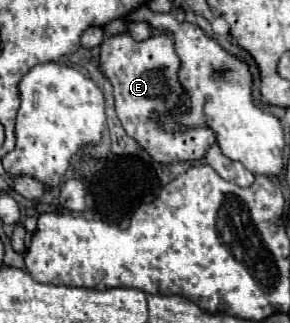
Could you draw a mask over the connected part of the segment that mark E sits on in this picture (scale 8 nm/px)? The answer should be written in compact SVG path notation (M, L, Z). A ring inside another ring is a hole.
M118 33L112 37L106 37L102 41L102 51L100 51L100 71L104 73L104 77L112 83L114 87L114 101L116 101L116 115L124 127L124 131L136 139L154 161L158 163L178 163L178 161L194 161L194 159L204 159L208 147L216 141L216 135L212 129L190 129L190 131L180 131L180 133L164 133L158 123L148 123L154 111L164 111L168 107L174 105L174 101L180 97L182 87L178 83L178 67L180 67L180 59L174 51L174 41L168 35L154 35L146 41L136 41L132 39L128 33Z

